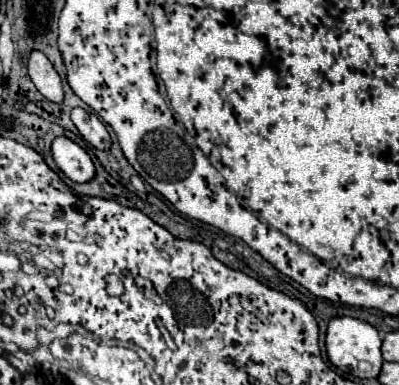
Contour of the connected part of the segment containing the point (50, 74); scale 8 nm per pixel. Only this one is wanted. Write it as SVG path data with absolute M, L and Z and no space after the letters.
M31 52L29 56L29 76L37 90L51 102L63 102L61 76L51 66L49 58L43 52Z

